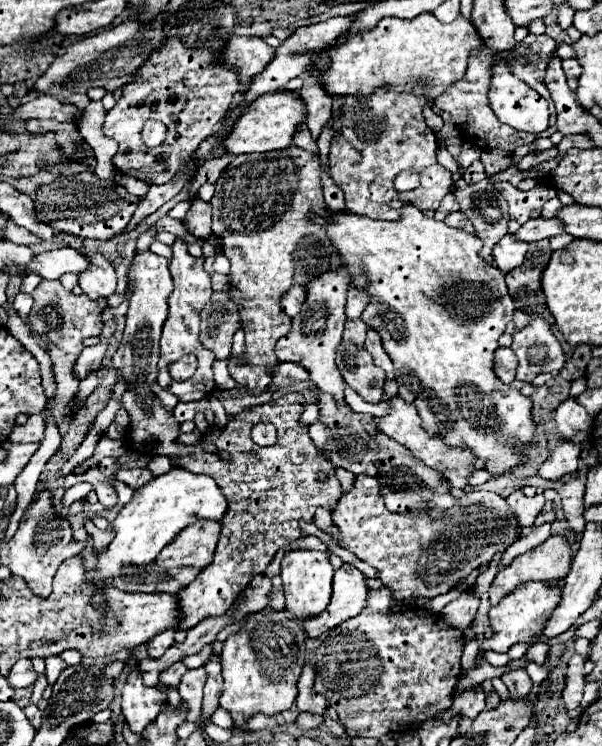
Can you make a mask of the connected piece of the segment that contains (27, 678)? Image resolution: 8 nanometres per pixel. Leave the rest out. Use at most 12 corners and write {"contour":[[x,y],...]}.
{"contour":[[29,658],[11,666],[7,678],[11,688],[25,688],[35,682],[37,672]]}

